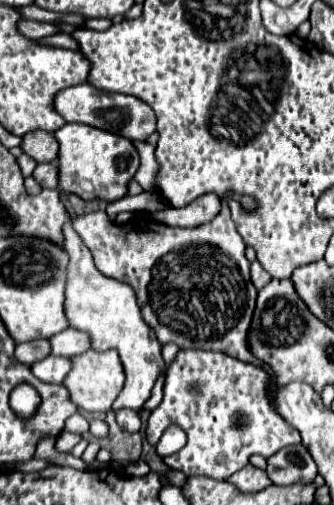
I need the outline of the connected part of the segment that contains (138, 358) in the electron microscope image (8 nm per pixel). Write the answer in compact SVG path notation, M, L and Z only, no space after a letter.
M71 219L63 225L63 237L65 237L65 251L71 257L69 283L65 293L65 309L69 315L69 325L89 333L93 349L119 351L127 381L119 399L113 403L111 411L119 411L123 407L139 411L143 403L151 397L155 381L165 371L165 361L161 357L161 343L157 341L155 335L151 339L151 327L141 317L141 309L137 305L133 287L129 287L127 283L117 283L115 279L109 279L97 271L93 257L89 255L89 249L81 243L79 235L73 231Z

